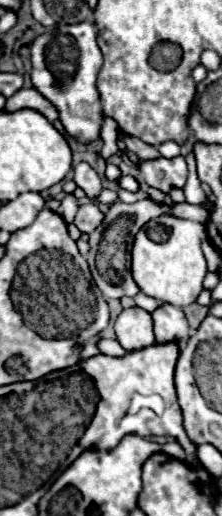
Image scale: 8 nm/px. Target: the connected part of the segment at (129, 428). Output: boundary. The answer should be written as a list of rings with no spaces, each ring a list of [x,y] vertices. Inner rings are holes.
[[[169,342],[169,344],[163,344],[163,346],[149,346],[149,348],[141,348],[141,350],[133,350],[133,352],[127,352],[123,358],[111,358],[111,356],[105,356],[105,354],[97,354],[93,358],[87,358],[87,360],[81,360],[79,364],[80,370],[83,370],[85,374],[89,374],[97,386],[97,410],[93,414],[93,422],[89,424],[89,430],[85,430],[85,438],[81,438],[69,458],[65,460],[65,466],[61,466],[59,474],[71,464],[75,462],[81,452],[85,450],[113,450],[119,440],[125,436],[125,434],[139,434],[139,436],[149,436],[149,434],[155,434],[155,436],[173,436],[187,452],[187,462],[201,468],[201,464],[197,462],[195,458],[195,444],[187,438],[185,430],[183,430],[183,420],[181,420],[181,408],[177,404],[177,394],[175,394],[175,384],[173,384],[173,372],[175,372],[175,364],[177,364],[177,356],[179,356],[179,346],[175,342]],[[133,392],[139,392],[139,394],[159,394],[165,402],[165,410],[161,416],[157,414],[147,414],[147,416],[141,416],[143,420],[135,420],[129,416],[129,402],[131,402],[131,394]]]

